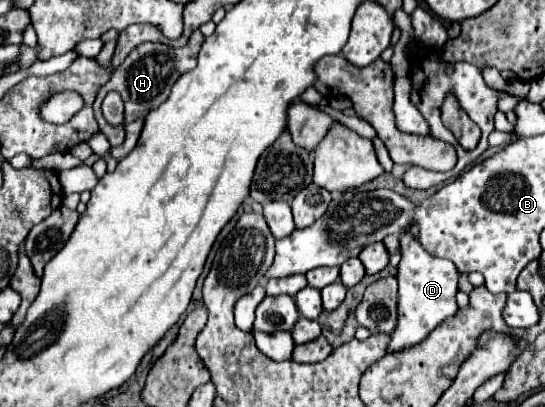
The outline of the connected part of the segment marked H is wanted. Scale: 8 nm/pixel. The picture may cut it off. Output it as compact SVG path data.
M197 29L197 31L191 33L189 43L187 43L185 47L173 49L173 47L169 47L169 45L165 45L165 43L141 43L141 45L137 45L137 47L125 57L125 61L113 71L111 79L107 81L107 85L103 85L103 87L99 89L99 95L97 95L95 105L93 105L93 109L95 109L95 119L97 119L97 123L99 123L99 129L101 129L101 131L105 133L105 137L109 139L111 147L117 147L117 145L123 143L123 139L125 139L125 129L123 129L121 125L119 125L119 127L113 127L113 125L109 125L109 123L105 121L105 117L103 117L103 113L101 113L101 101L105 99L105 95L107 95L109 91L117 91L117 93L123 97L123 101L125 101L125 121L127 121L127 123L131 123L131 121L135 121L135 119L139 119L139 117L145 117L151 109L159 107L159 105L169 97L173 83L175 83L183 73L195 69L195 65L197 65L197 53L199 53L199 49L201 49L201 45L203 45L203 39L205 39L205 37L203 37L201 31Z

